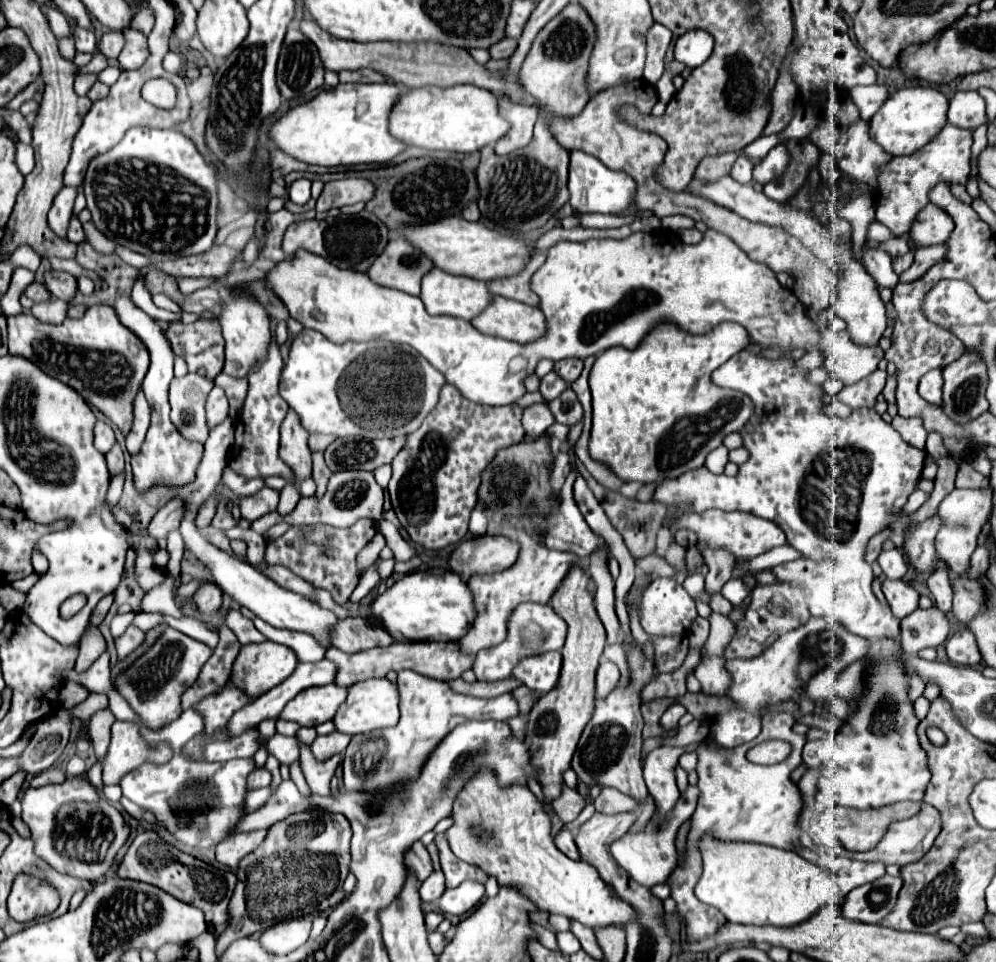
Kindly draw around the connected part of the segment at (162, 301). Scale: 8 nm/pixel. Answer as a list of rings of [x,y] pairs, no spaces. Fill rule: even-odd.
[[[155,295],[153,297],[153,303],[157,305],[157,307],[161,307],[161,309],[167,309],[167,311],[171,311],[171,313],[181,313],[183,309],[181,309],[181,305],[177,305],[173,299],[169,299],[167,295]]]

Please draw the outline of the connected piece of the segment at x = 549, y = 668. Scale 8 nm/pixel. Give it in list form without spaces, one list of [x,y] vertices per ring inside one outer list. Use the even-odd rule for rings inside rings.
[[[547,651],[541,655],[521,659],[511,675],[519,679],[523,685],[527,685],[529,689],[547,693],[557,685],[559,671],[561,671],[561,653]]]

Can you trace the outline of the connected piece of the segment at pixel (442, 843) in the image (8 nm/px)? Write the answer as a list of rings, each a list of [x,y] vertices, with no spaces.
[[[439,833],[439,835],[435,837],[435,845],[439,847],[441,869],[443,869],[445,877],[447,877],[447,887],[457,887],[459,883],[463,883],[463,881],[467,881],[467,879],[479,881],[479,883],[485,883],[485,881],[487,881],[487,873],[485,873],[485,871],[481,871],[479,867],[475,867],[475,865],[471,865],[471,863],[465,863],[465,861],[461,861],[461,859],[457,859],[457,857],[451,853],[451,849],[449,849],[443,833]]]

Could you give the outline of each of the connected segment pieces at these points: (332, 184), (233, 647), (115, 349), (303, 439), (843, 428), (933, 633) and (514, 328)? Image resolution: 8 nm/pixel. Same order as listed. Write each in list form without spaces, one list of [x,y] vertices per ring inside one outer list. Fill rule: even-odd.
[[[339,179],[339,181],[329,181],[325,183],[325,189],[321,197],[317,199],[317,211],[329,211],[333,207],[345,207],[353,203],[367,203],[373,199],[375,185],[369,179]]]
[[[221,627],[219,633],[221,633],[221,641],[219,641],[217,649],[209,657],[209,661],[203,665],[203,671],[201,671],[197,683],[193,683],[193,687],[189,687],[181,699],[183,709],[193,707],[203,697],[211,695],[217,687],[223,687],[229,681],[229,671],[231,671],[233,659],[237,657],[237,651],[241,649],[241,645],[231,629]]]
[[[89,307],[81,319],[65,319],[61,325],[37,323],[33,315],[21,313],[7,317],[7,325],[11,355],[25,357],[47,375],[73,387],[127,437],[133,425],[133,401],[149,369],[149,351],[133,331],[121,325],[113,307]]]
[[[289,409],[281,425],[279,457],[293,469],[295,485],[299,485],[301,479],[311,477],[311,451],[309,451],[307,439],[309,439],[309,433],[301,425],[299,415],[293,409]]]
[[[741,351],[723,363],[715,373],[713,381],[721,387],[729,387],[749,395],[755,403],[755,413],[741,429],[743,443],[751,457],[739,467],[735,477],[714,475],[705,466],[693,469],[677,479],[667,479],[657,485],[653,495],[655,501],[665,505],[689,503],[693,513],[705,509],[723,511],[747,511],[757,517],[777,523],[785,535],[787,543],[803,553],[807,559],[827,559],[833,557],[833,579],[837,589],[835,613],[839,621],[851,631],[869,641],[879,639],[899,639],[899,619],[893,617],[887,605],[883,605],[871,591],[873,571],[871,565],[863,561],[865,543],[879,531],[883,531],[897,517],[897,511],[905,505],[907,497],[917,489],[925,451],[917,449],[901,439],[901,435],[881,419],[875,409],[855,409],[851,417],[837,419],[821,409],[821,397],[825,395],[821,385],[811,385],[805,379],[807,371],[797,369],[793,359],[763,359],[755,353]]]
[[[937,607],[917,609],[901,619],[901,647],[907,655],[917,655],[925,647],[939,647],[949,635],[949,619]]]
[[[493,297],[485,311],[481,311],[471,325],[493,337],[503,337],[517,343],[529,343],[545,333],[545,317],[539,307],[531,307],[505,297]]]

